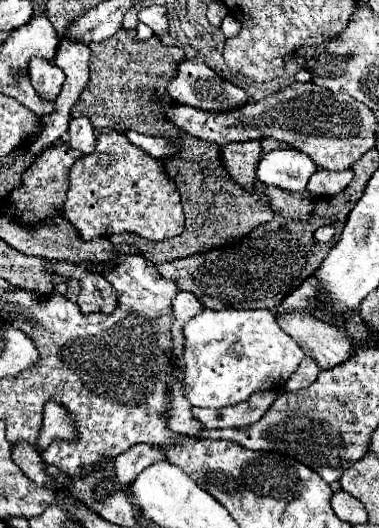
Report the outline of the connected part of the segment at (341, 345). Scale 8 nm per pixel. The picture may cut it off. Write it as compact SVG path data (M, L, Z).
M290 310L290 312L282 312L282 314L276 312L276 322L286 334L290 334L298 342L298 346L304 350L304 354L308 358L316 360L320 370L330 370L330 368L346 362L350 356L354 356L356 346L352 344L352 340L338 326L322 322L322 320L314 318L312 314L306 314L302 310Z

